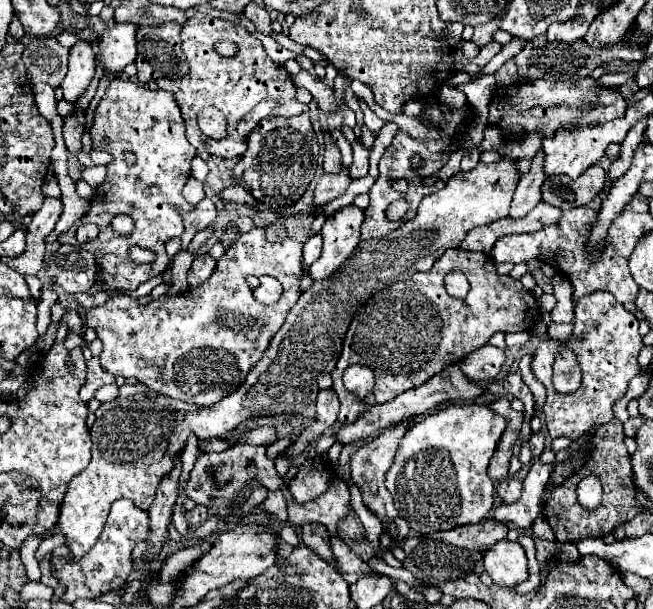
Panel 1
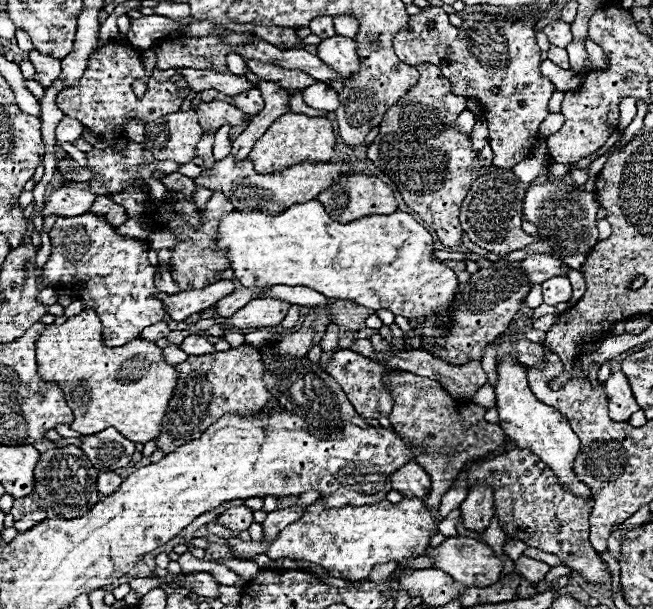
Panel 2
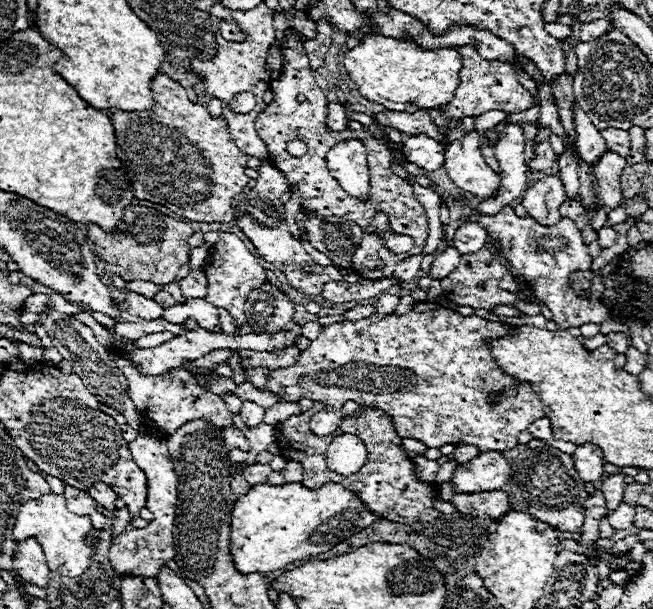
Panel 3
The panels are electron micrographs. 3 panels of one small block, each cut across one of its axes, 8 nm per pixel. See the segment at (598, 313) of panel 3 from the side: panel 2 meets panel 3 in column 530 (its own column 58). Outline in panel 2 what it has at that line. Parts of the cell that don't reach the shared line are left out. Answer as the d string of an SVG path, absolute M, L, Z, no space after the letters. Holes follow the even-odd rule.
M90 212L82 214L80 218L58 218L54 230L50 232L50 242L52 254L42 268L44 288L72 289L76 297L82 298L84 306L94 310L102 320L102 340L106 346L124 346L126 342L136 340L140 330L144 330L152 322L160 322L166 316L162 300L154 296L158 292L154 288L154 266L150 266L148 262L148 246L144 242L118 236L104 218Z

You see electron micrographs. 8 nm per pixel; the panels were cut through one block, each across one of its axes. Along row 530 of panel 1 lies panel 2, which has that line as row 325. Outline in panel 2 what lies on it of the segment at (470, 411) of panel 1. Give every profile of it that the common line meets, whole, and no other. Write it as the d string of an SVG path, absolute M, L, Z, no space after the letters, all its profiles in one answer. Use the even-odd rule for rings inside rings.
M318 200L296 204L278 216L268 216L264 212L232 212L220 220L216 250L228 256L230 268L242 286L306 286L328 298L354 300L366 308L384 308L396 316L414 318L414 336L420 338L420 346L426 350L430 350L430 340L440 336L438 326L448 322L448 308L458 286L456 274L446 264L432 262L434 242L428 230L406 212L364 216L350 224L332 220Z

